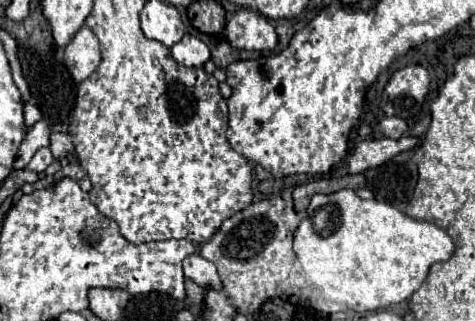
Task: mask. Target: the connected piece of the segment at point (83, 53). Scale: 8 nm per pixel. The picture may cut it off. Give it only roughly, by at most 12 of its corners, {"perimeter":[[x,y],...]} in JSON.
{"perimeter":[[82,27],[64,49],[64,65],[76,83],[100,63],[100,45]]}

